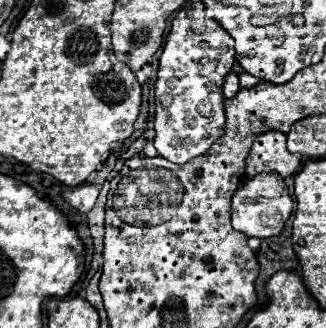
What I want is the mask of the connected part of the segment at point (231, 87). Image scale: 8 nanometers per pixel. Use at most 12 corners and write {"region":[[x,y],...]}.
{"region":[[229,72],[223,82],[223,96],[231,98],[239,92],[235,72]]}

